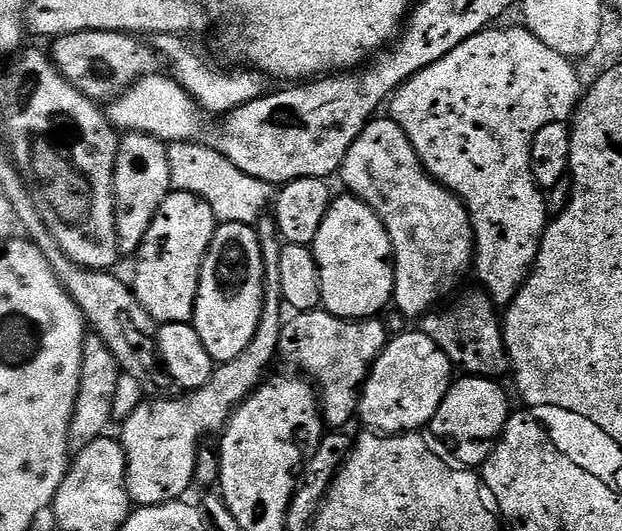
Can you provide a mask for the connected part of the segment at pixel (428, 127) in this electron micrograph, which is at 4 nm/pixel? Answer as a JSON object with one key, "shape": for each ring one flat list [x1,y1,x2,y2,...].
{"shape":[[517,25,517,27,508,27,505,31,492,30,479,31,474,37,462,41,462,45,458,45,450,53,446,53,444,57,434,61,434,65,422,69,417,75,411,75,392,95,390,117,403,129,408,140,414,145,416,155,419,157,424,170,437,183,443,184,444,187,463,199,472,221,474,271,477,271,481,283,486,287,484,289,488,297,495,304,507,305,512,302,514,296,520,291,521,285,528,278,531,267,536,261,540,238,544,235,544,230,548,224,546,203,543,197,545,194,537,186,532,173,532,138,538,133,538,129,542,129,542,125,571,120,582,98,582,86,580,87,580,75,576,72,577,64,568,56,552,49,550,45,538,41,538,37,534,37,534,33,529,31,527,27]]}

